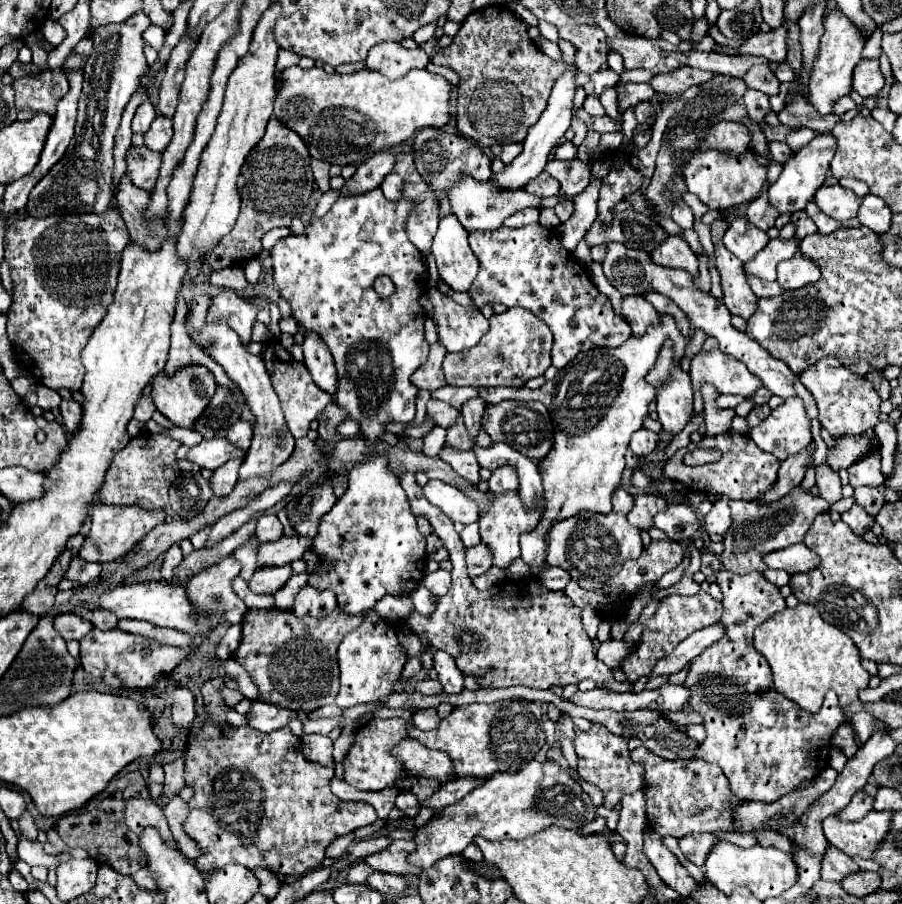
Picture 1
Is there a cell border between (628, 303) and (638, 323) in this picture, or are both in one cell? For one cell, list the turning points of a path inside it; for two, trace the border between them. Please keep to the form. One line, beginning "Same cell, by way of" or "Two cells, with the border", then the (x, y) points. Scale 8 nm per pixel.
Same cell, by way of (635, 312)

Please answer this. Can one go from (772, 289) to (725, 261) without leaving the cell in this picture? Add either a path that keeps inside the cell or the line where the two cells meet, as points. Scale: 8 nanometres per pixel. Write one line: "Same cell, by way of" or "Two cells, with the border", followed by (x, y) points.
Two cells, with the border (747, 276), (748, 283), (750, 284), (752, 291), (759, 298)

